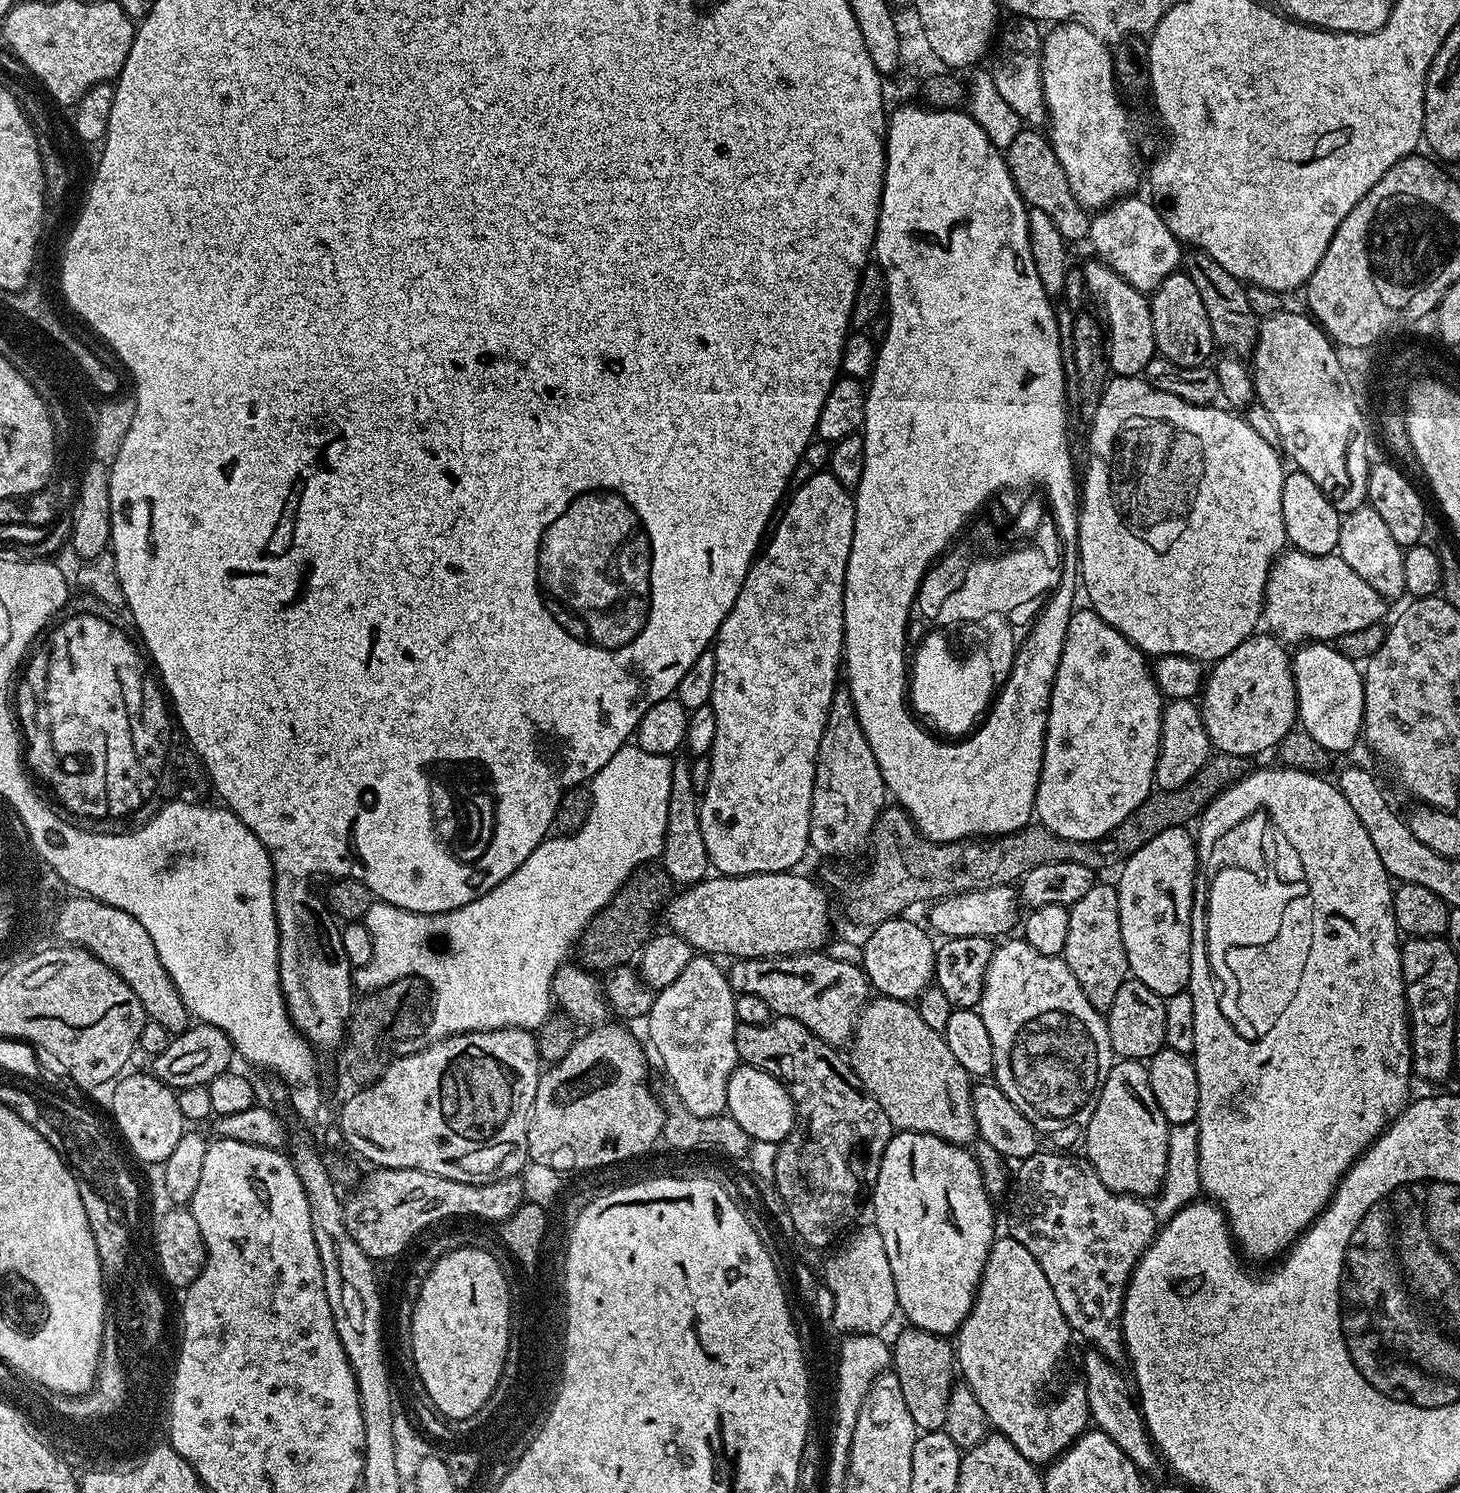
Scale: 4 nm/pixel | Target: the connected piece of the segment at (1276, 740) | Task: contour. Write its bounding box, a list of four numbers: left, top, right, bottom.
[1199,634,1298,758]

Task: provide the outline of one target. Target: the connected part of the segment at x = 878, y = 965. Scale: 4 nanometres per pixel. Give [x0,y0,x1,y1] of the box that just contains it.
[863,918,937,1001]

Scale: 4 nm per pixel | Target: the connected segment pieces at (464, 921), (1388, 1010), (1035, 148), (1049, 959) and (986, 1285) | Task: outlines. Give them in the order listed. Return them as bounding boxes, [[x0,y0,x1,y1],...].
[[355,742,672,1038],[1186,766,1414,1261],[1006,126,1089,242],[978,938,1114,1150],[954,1234,1089,1466]]

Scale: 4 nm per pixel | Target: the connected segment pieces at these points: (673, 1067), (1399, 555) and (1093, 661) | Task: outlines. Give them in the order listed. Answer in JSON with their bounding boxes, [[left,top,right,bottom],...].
[[646,954,740,1117],[1338,506,1406,602],[1035,607,1166,840]]

